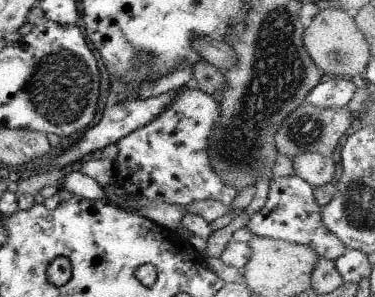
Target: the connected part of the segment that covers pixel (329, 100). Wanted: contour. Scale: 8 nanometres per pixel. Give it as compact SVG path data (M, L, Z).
M332 77L319 82L306 94L305 102L318 108L341 107L348 104L356 87L350 79L345 77Z

